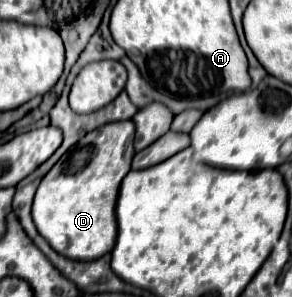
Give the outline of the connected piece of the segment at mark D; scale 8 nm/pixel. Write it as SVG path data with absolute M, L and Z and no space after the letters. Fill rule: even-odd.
M117 121L91 131L73 151L63 155L43 177L35 201L33 221L41 237L59 253L75 261L95 261L115 243L115 201L119 185L131 171L133 121Z

